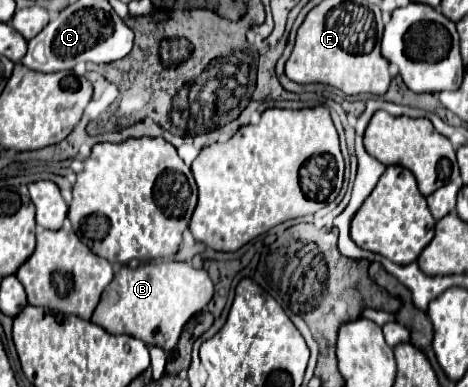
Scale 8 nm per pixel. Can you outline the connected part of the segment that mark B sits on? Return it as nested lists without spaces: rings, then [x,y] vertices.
[[[147,263],[137,269],[123,265],[113,281],[105,287],[101,301],[91,317],[93,323],[117,335],[125,333],[145,341],[149,347],[159,345],[171,351],[181,335],[183,325],[201,311],[213,297],[213,281],[207,271],[195,269],[191,263]]]

